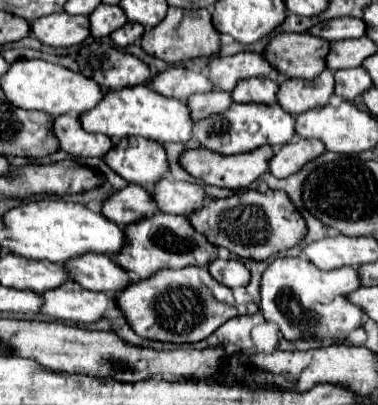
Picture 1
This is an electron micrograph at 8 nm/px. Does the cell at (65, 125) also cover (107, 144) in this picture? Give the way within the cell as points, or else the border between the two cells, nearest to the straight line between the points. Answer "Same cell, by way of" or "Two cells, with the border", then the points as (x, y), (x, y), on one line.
Same cell, by way of (66, 122), (72, 131), (85, 137), (92, 144)

